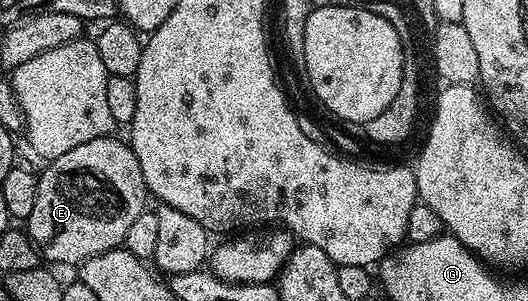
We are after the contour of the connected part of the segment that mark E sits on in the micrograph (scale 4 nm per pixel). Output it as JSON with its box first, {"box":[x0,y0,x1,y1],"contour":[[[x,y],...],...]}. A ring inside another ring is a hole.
{"box":[27,136,147,267],"contour":[[[117,136],[87,140],[87,144],[79,144],[75,148],[71,148],[71,152],[63,152],[63,156],[52,159],[46,166],[49,167],[47,167],[45,171],[40,171],[37,180],[35,208],[31,208],[31,216],[27,220],[27,233],[29,239],[37,245],[37,251],[40,252],[42,259],[44,259],[46,263],[62,262],[65,266],[74,265],[73,267],[76,267],[91,256],[99,256],[99,252],[118,249],[125,241],[127,228],[131,228],[132,222],[147,208],[147,202],[145,202],[145,198],[147,199],[147,191],[145,188],[145,181],[143,180],[143,168],[139,168],[139,160],[135,156],[132,145],[125,140],[120,142]]]}

